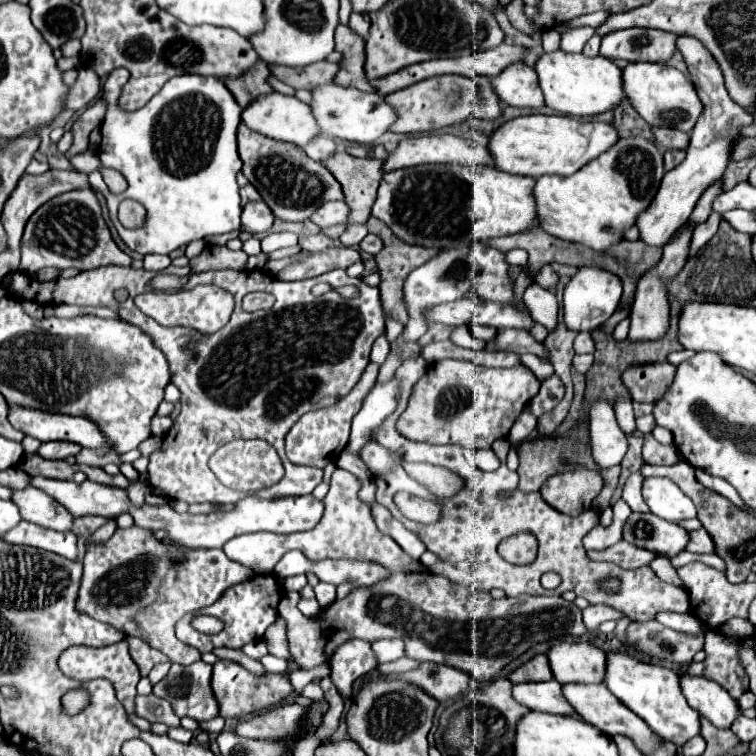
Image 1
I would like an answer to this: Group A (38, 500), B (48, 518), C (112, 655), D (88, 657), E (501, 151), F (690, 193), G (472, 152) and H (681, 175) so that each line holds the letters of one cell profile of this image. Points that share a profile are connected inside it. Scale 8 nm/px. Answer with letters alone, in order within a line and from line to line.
A B
C D
E
F H
G

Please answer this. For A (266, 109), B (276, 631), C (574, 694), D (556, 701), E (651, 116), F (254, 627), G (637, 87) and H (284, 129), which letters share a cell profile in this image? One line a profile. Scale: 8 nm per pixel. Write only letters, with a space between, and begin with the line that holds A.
A H
B
C
D
E G
F

